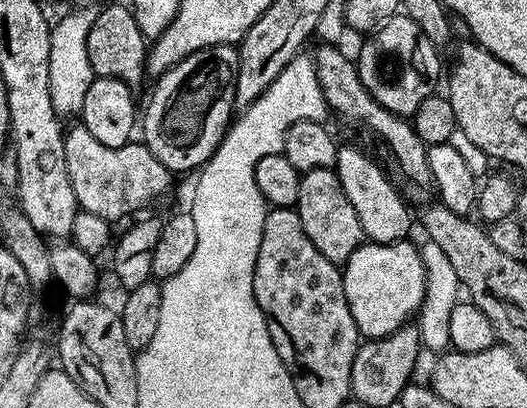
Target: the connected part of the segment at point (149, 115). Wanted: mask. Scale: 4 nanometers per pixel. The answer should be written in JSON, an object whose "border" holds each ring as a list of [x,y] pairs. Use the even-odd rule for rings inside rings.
{"border":[[[232,44],[201,48],[156,77],[149,105],[143,108],[143,143],[174,174],[192,173],[213,156],[235,116],[235,78],[239,52]]]}

